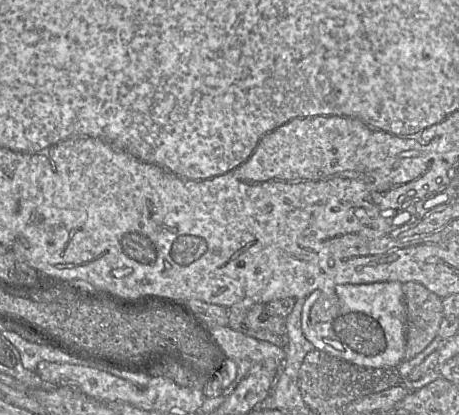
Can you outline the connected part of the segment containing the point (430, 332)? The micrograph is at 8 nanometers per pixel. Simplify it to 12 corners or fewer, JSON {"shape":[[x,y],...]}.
{"shape":[[417,282],[402,286],[404,360],[437,336],[442,299]]}

